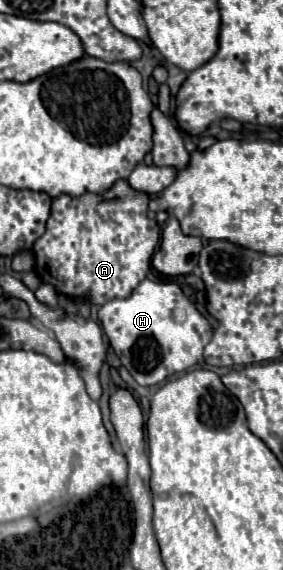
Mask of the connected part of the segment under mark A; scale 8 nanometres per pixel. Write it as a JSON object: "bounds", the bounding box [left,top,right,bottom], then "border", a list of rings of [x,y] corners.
{"bounds":[34,180,160,304],"border":[[[118,180],[106,194],[84,194],[80,198],[58,196],[52,200],[52,214],[46,224],[46,232],[34,244],[36,274],[42,282],[52,284],[58,292],[68,296],[86,296],[92,304],[104,304],[112,298],[128,298],[132,290],[150,272],[152,252],[160,242],[158,226],[146,216],[148,194],[136,192],[126,180]]]}

